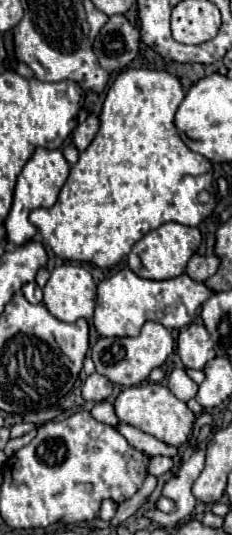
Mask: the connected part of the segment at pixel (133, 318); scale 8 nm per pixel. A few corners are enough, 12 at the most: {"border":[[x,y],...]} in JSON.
{"border":[[121,269],[97,285],[103,337],[143,323],[191,323],[211,289],[187,273],[167,281]]}

